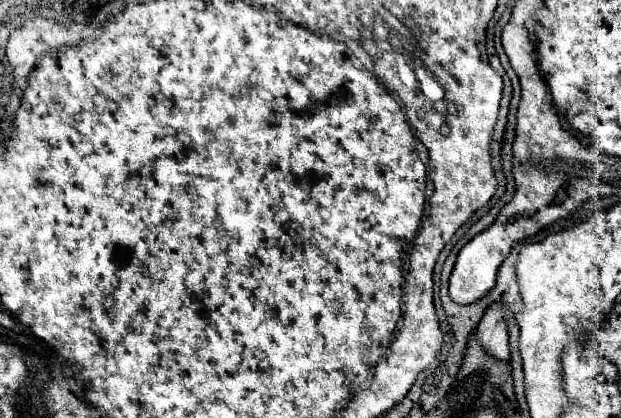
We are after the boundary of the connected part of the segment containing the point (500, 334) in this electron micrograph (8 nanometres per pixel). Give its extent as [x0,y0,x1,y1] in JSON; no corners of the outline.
[476,305,510,361]

